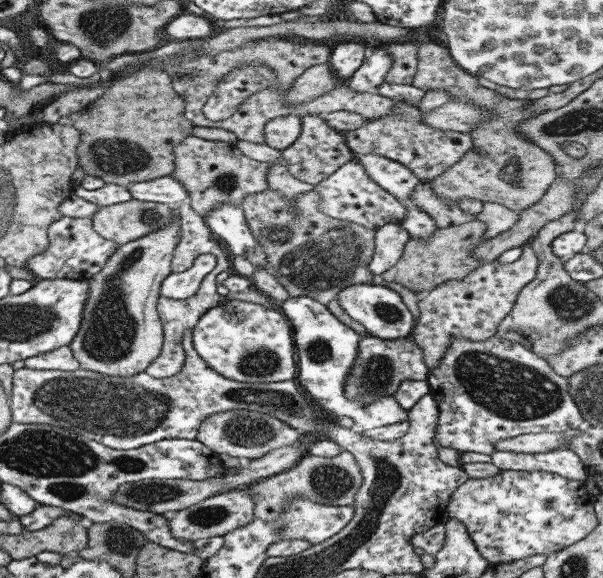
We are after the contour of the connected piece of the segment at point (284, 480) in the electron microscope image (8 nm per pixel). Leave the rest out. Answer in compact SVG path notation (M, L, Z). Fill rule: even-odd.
M343 449L337 457L321 458L310 454L304 456L293 468L283 473L273 474L247 486L253 498L256 518L265 521L278 520L289 500L305 496L308 501L321 505L353 506L355 494L362 486L362 475L354 456Z

